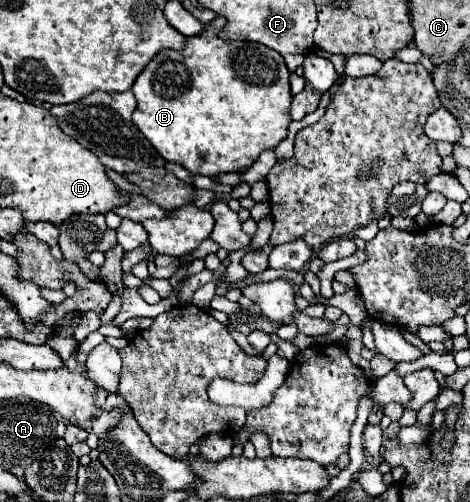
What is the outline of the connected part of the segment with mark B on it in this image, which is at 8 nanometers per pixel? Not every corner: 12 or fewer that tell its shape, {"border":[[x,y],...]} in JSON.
{"border":[[219,38],[137,76],[133,124],[191,174],[247,170],[291,124],[289,70]]}

